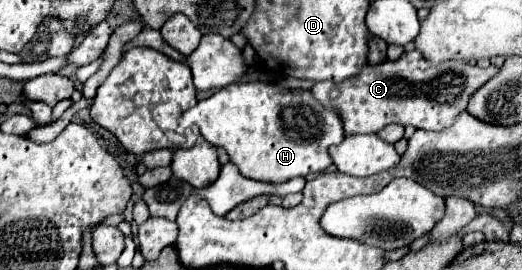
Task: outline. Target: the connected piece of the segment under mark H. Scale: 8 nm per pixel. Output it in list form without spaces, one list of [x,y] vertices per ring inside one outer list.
[[[261,81],[235,83],[215,91],[189,109],[189,119],[201,129],[205,141],[227,151],[241,175],[269,183],[325,171],[333,163],[327,149],[345,137],[339,113],[319,105],[309,91],[291,91]]]

